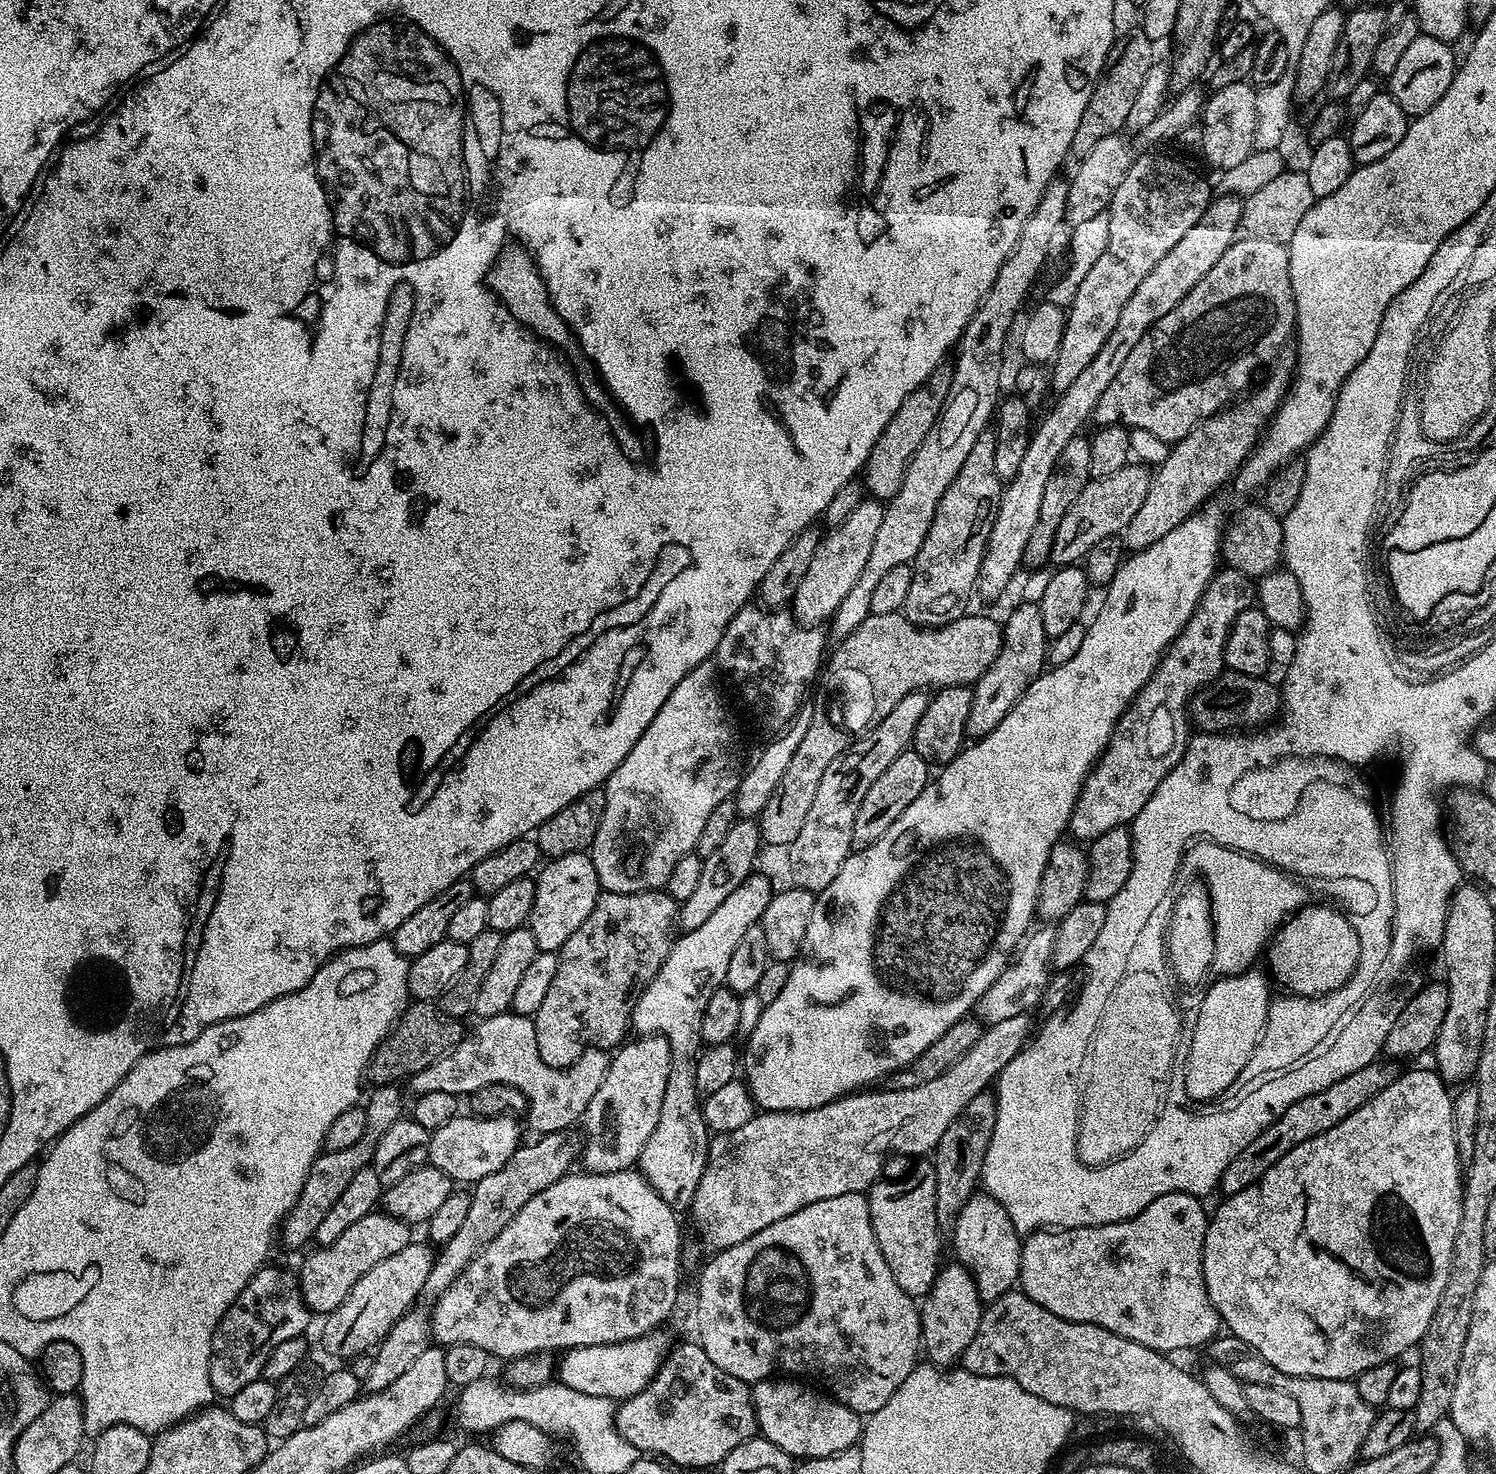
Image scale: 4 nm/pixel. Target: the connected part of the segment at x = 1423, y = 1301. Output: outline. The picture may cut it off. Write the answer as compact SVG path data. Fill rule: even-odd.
M1431 1067L1428 1068L1416 1068L1413 1072L1401 1071L1394 1083L1386 1086L1386 1090L1374 1094L1370 1098L1370 1102L1358 1106L1358 1110L1354 1110L1354 1114L1350 1114L1350 1118L1342 1118L1342 1122L1338 1122L1338 1126L1326 1130L1326 1134L1318 1134L1314 1138L1310 1138L1310 1142L1302 1142L1298 1146L1294 1146L1294 1150L1290 1150L1290 1154L1278 1158L1278 1162L1274 1162L1274 1166L1270 1166L1270 1170L1266 1170L1266 1174L1262 1174L1262 1178L1258 1182L1246 1186L1246 1190L1242 1190L1238 1194L1221 1199L1222 1202L1217 1206L1216 1213L1214 1211L1211 1213L1204 1239L1204 1257L1202 1258L1202 1270L1204 1271L1206 1290L1210 1294L1210 1302L1215 1306L1223 1327L1231 1335L1242 1338L1242 1342L1250 1345L1267 1364L1274 1366L1274 1370L1281 1377L1301 1376L1302 1378L1338 1378L1339 1380L1355 1381L1356 1377L1361 1376L1366 1370L1370 1370L1370 1366L1393 1363L1397 1359L1395 1356L1402 1355L1407 1348L1415 1349L1426 1334L1426 1326L1430 1326L1430 1318L1434 1318L1434 1310L1438 1310L1442 1290L1446 1290L1446 1278L1450 1278L1450 1258L1454 1254L1454 1234L1458 1234L1458 1222L1462 1222L1464 1176L1462 1175L1458 1146L1454 1142L1453 1093L1439 1072Z

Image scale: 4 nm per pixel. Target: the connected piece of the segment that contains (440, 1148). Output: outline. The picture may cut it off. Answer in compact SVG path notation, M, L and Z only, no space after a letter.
M461 1114L432 1133L428 1147L429 1165L450 1177L455 1183L475 1184L487 1174L501 1169L522 1142L519 1121L510 1116L477 1116Z

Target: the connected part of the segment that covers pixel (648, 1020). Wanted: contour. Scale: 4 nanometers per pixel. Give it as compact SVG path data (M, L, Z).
M761 874L749 876L698 926L698 930L683 933L673 943L666 962L662 962L656 977L632 1006L632 1028L638 1030L640 1036L665 1036L672 1055L672 1069L668 1089L662 1097L658 1126L654 1126L654 1134L650 1134L646 1146L642 1146L638 1171L656 1191L658 1198L662 1198L662 1202L677 1214L691 1209L708 1161L710 1129L701 1108L696 1069L702 1051L700 1027L706 1002L714 990L725 987L726 969L734 946L738 946L742 934L750 930L750 926L759 923L773 895L774 886L768 878Z

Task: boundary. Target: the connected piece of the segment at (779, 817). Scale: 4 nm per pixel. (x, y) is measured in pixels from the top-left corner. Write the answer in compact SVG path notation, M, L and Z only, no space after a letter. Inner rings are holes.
M813 711L810 730L806 730L806 738L802 738L798 750L794 750L794 759L786 769L786 774L782 774L778 790L770 794L770 802L766 802L766 806L760 811L758 817L760 839L765 845L789 845L794 842L794 838L798 838L803 824L806 823L810 805L818 795L818 785L822 782L822 774L826 774L826 766L830 766L830 762L834 762L834 758L840 756L840 744L850 743L850 740L840 740L844 732L843 727L834 726L834 722L826 713ZM816 732L820 732L820 744L816 744ZM824 732L828 732L828 736L824 736Z

